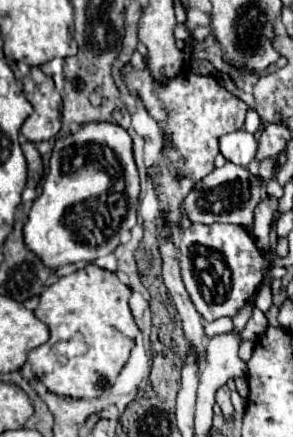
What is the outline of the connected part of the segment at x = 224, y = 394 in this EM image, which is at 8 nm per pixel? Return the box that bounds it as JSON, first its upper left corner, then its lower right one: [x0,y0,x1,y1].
[216,386,234,418]

